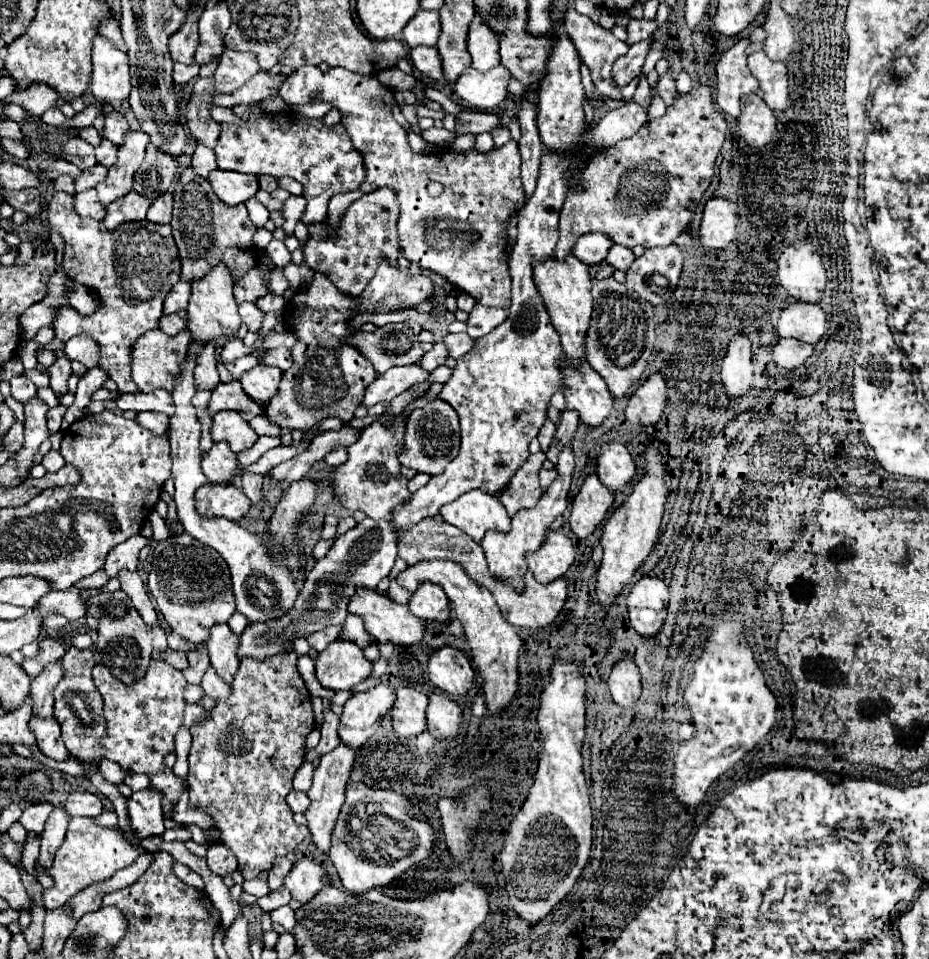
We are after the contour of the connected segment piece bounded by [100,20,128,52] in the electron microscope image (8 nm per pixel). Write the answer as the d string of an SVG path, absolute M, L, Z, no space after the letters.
M106 20L106 24L102 24L102 28L100 28L100 36L112 40L114 46L120 48L122 52L128 52L128 46L126 46L124 40L122 40L122 32L120 32L118 22L114 22L114 20Z

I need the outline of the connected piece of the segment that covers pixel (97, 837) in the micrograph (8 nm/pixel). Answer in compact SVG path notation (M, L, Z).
M72 818L68 824L68 832L64 838L64 844L58 848L54 858L54 868L50 868L50 876L54 878L54 888L44 890L44 904L46 908L58 908L66 904L74 894L78 894L82 888L90 886L92 882L102 882L110 878L118 868L126 868L126 864L132 864L136 856L140 856L144 848L134 848L132 844L126 844L122 840L120 828L102 828L96 826L94 820L86 818Z

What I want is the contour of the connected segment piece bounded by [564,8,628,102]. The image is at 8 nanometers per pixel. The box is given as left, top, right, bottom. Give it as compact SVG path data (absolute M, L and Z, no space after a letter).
M568 8L566 14L564 14L564 26L566 26L566 34L568 38L572 40L572 44L576 46L576 50L580 52L580 58L584 60L584 64L590 68L592 72L592 80L594 80L594 86L600 94L612 98L612 100L620 100L620 102L628 102L622 98L620 94L620 88L614 86L614 80L612 80L612 64L618 56L626 54L626 48L628 44L620 42L618 38L614 38L614 34L610 30L604 30L600 28L598 24L594 24L590 18L578 14L574 8Z

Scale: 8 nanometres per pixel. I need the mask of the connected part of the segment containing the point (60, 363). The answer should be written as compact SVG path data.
M64 350L56 352L56 356L58 356L56 364L52 364L46 370L46 374L50 378L50 386L52 386L54 394L56 394L56 398L60 398L60 396L64 396L68 392L68 378L70 378L72 370L70 370L70 360L64 356Z

